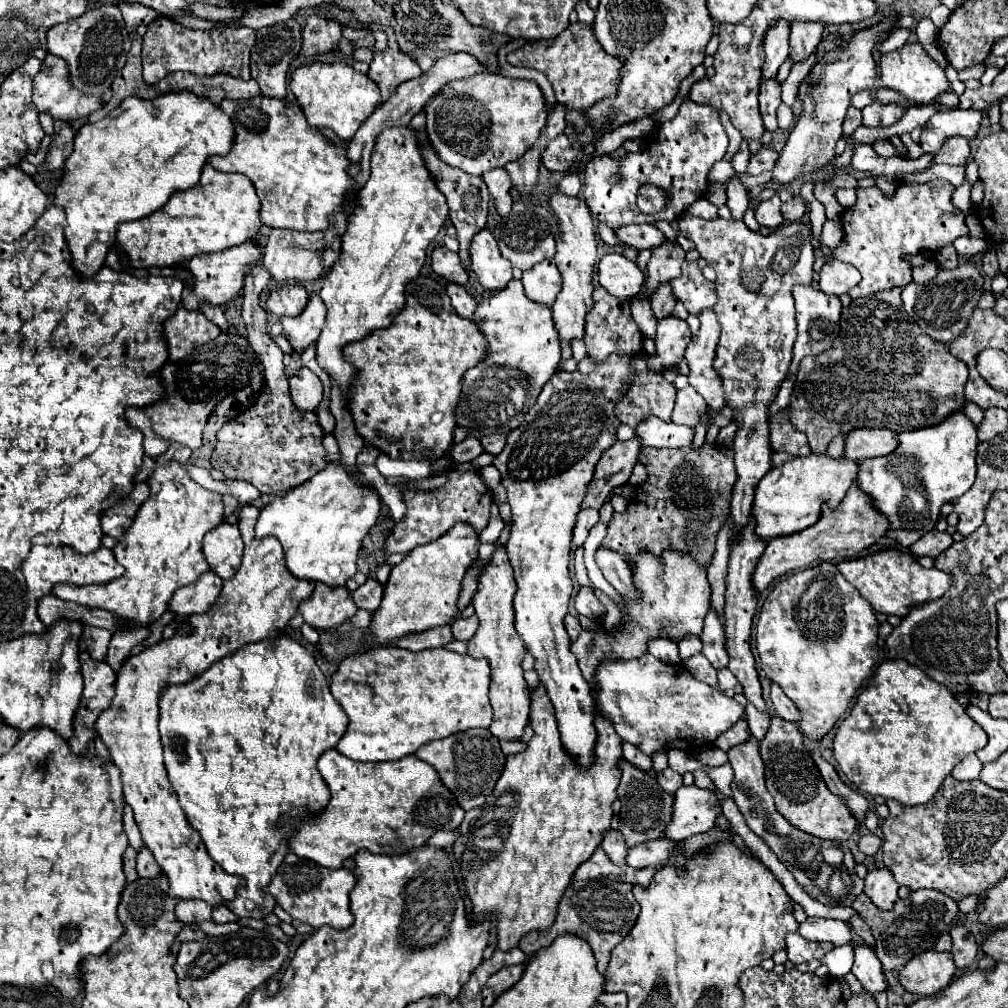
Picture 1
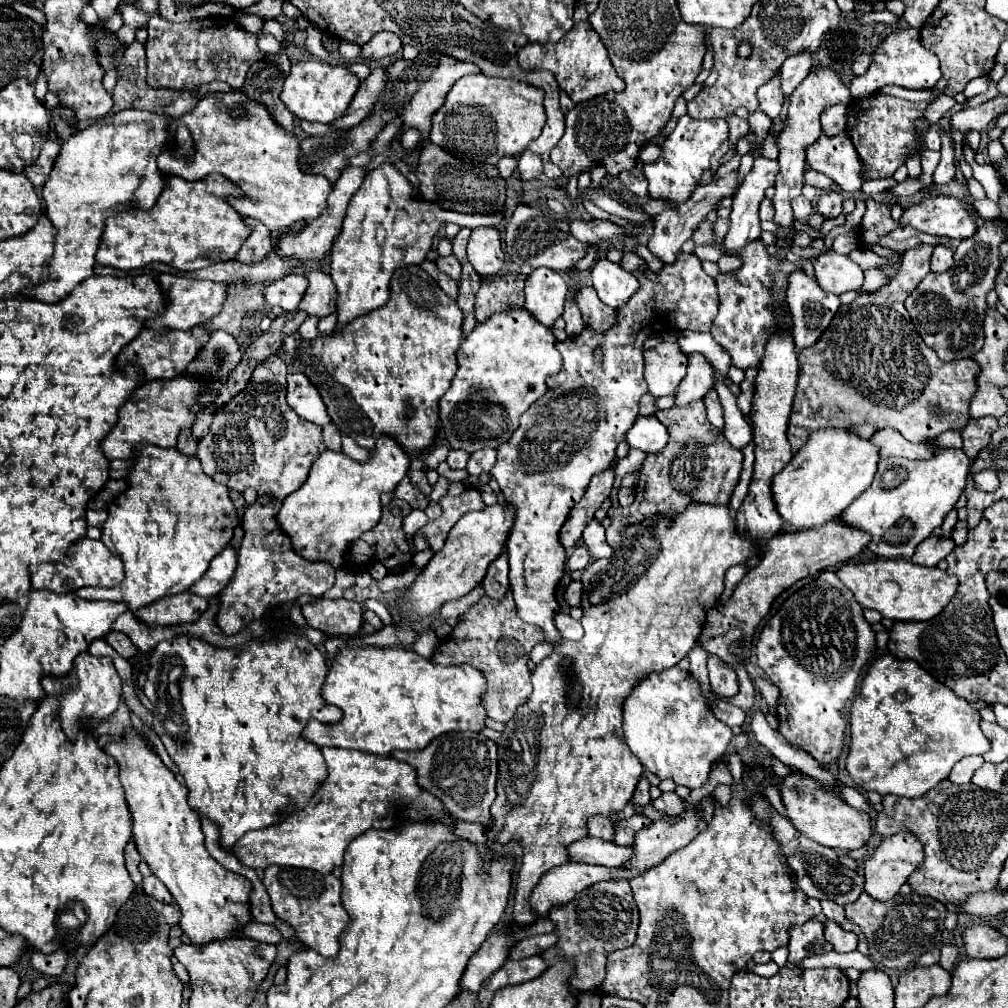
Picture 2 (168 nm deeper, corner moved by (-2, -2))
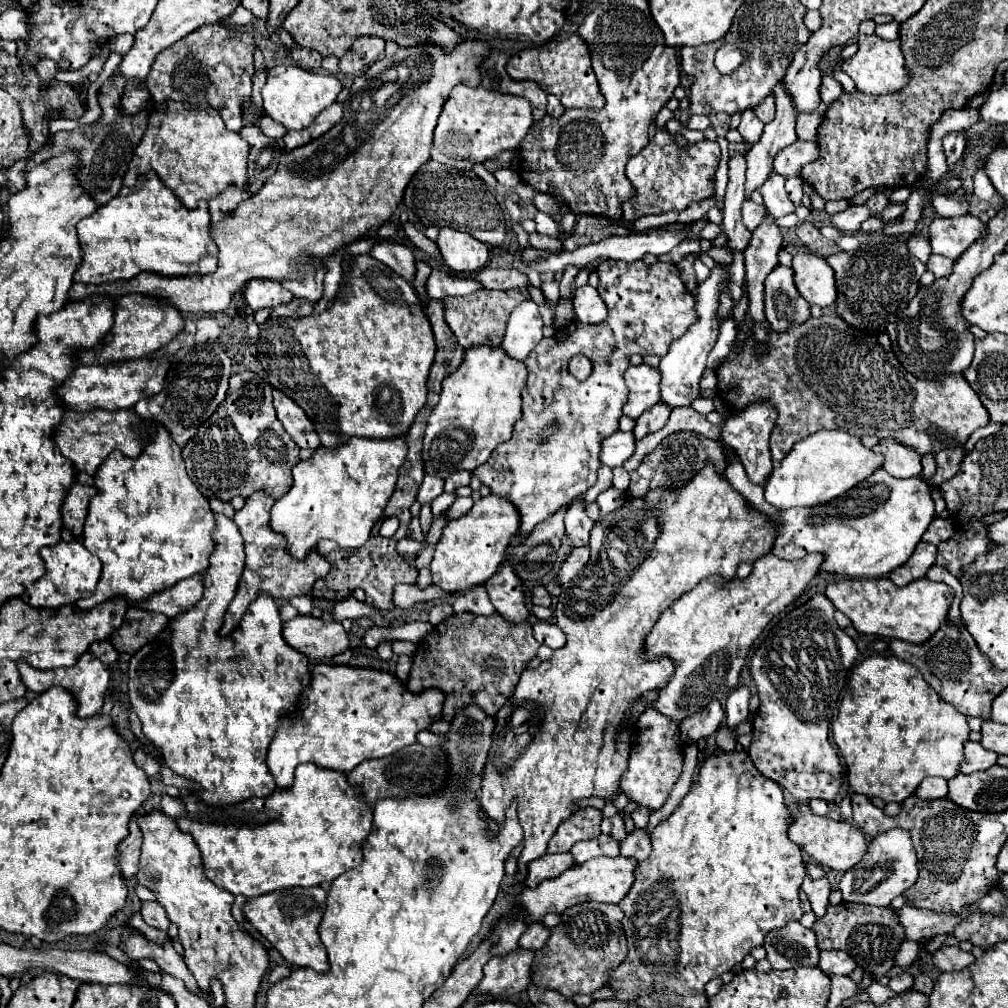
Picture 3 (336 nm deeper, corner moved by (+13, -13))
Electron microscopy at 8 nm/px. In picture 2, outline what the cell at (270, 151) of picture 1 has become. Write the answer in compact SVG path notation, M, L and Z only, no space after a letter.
M208 92L192 112L174 120L168 132L174 134L178 126L188 128L194 142L194 158L186 164L184 158L172 156L174 152L170 152L172 148L168 146L158 156L160 172L182 176L186 180L200 180L210 172L222 174L242 192L242 198L228 198L236 212L260 220L274 234L294 222L310 222L324 212L332 184L324 176L308 176L300 172L300 140L296 134L280 128L260 102L248 100L242 92Z

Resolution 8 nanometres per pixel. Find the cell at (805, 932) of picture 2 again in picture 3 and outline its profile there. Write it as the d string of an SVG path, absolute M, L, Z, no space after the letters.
M799 921L787 923L783 929L773 929L765 937L767 959L773 969L789 969L801 965L817 965L819 947L815 933Z

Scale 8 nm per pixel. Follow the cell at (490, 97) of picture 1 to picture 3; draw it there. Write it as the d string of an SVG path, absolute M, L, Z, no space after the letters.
M455 85L443 105L433 135L431 159L455 169L471 171L487 159L497 159L505 151L515 151L531 127L531 105L523 97L487 91L483 87Z

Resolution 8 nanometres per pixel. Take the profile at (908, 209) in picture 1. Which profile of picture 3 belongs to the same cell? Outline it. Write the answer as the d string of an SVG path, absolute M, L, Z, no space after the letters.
M971 213L951 219L937 217L929 225L929 243L933 247L933 253L957 259L983 233L985 233L985 223L981 223Z

